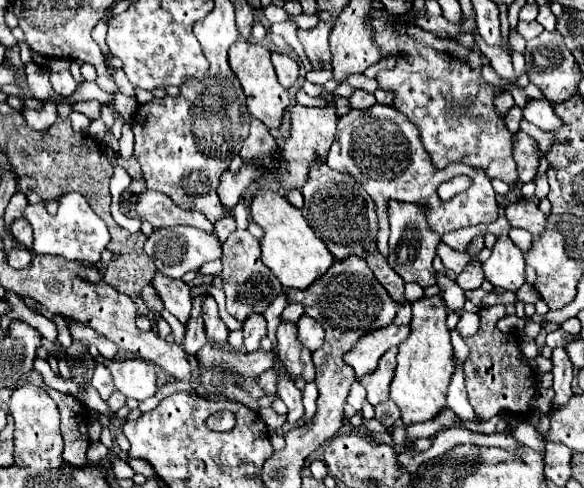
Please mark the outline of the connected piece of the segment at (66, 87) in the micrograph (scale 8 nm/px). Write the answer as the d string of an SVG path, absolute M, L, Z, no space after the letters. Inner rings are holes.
M66 70L66 72L58 72L58 74L50 74L50 82L52 82L52 88L58 96L62 98L68 98L74 94L76 90L76 80L72 78L72 74Z

